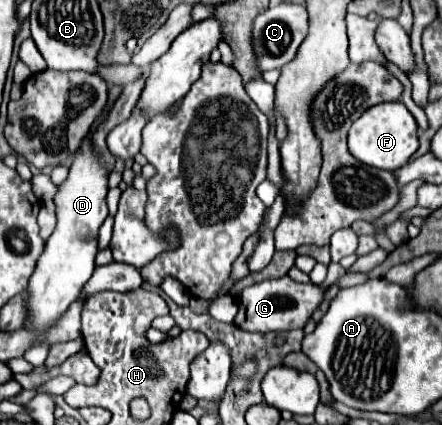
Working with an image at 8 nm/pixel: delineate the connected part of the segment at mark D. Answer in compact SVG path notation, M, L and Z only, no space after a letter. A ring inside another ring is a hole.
M89 133L85 137L85 143L81 151L75 153L73 165L69 169L67 181L59 187L59 193L55 197L57 205L57 229L53 235L47 239L45 251L37 261L35 273L29 279L27 285L27 299L25 299L25 309L27 309L27 321L25 327L35 335L31 347L25 351L23 359L29 361L33 367L41 367L49 355L49 343L41 339L41 335L57 323L69 305L79 299L83 283L91 277L95 269L95 255L97 255L97 231L101 223L107 217L107 171L97 163L95 151L93 151L93 141Z

